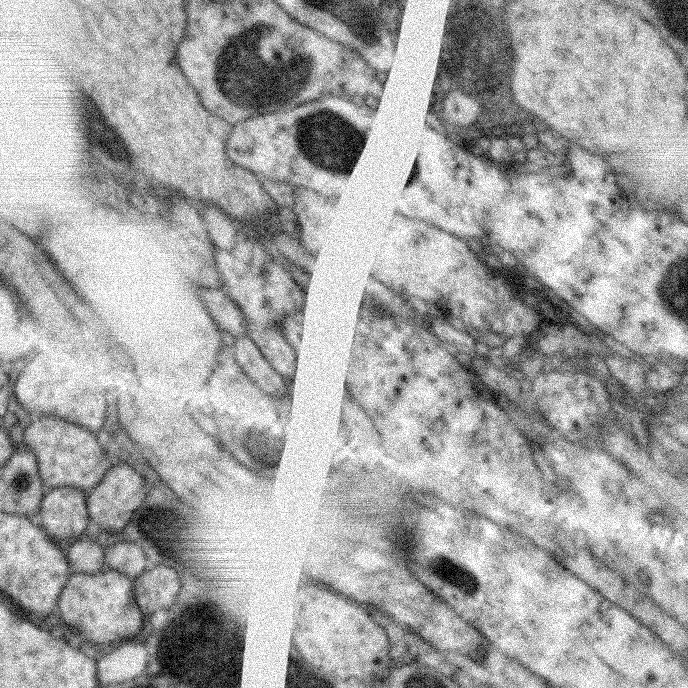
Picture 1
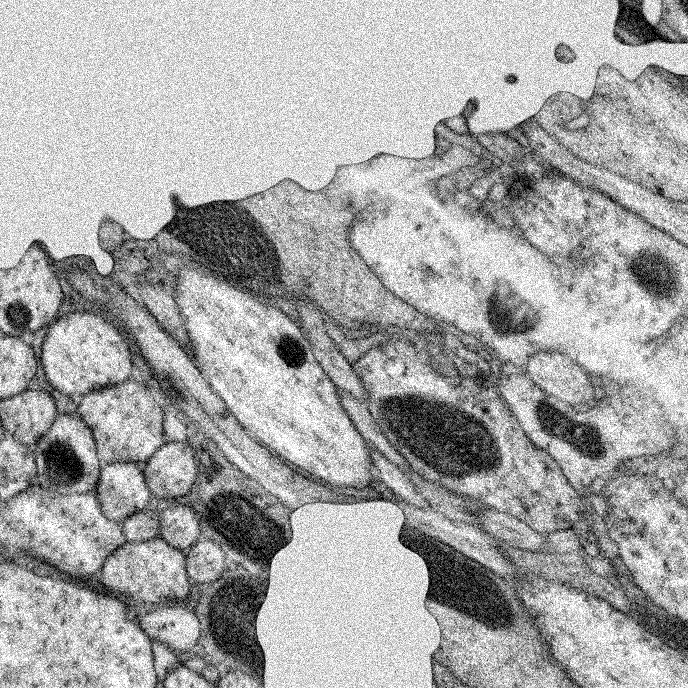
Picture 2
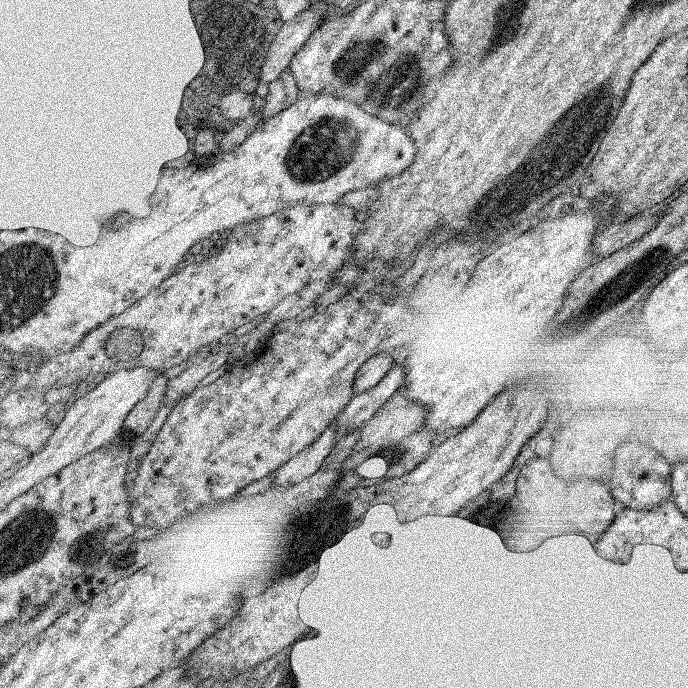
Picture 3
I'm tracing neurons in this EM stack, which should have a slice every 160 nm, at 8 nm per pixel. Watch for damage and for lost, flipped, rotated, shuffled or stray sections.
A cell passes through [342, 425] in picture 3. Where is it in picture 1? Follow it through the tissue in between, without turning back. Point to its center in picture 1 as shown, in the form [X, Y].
[247, 353]

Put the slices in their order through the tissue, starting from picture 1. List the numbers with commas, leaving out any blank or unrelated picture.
1, 3, 2

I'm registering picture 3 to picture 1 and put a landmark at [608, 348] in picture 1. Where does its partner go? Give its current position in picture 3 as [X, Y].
[94, 345]

